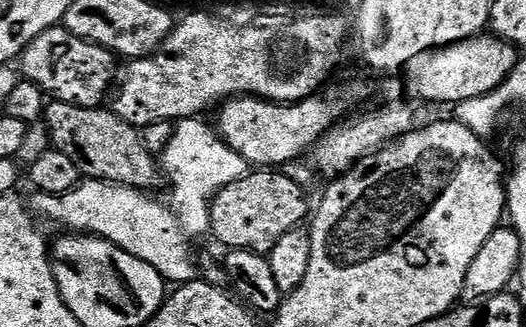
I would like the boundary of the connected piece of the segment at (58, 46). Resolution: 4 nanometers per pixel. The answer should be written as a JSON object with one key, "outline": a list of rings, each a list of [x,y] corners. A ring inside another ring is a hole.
{"outline":[[[57,25],[43,31],[29,47],[22,52],[24,59],[23,78],[37,83],[45,96],[58,103],[69,103],[79,107],[100,107],[108,82],[112,79],[114,56],[105,47],[99,47],[85,39],[74,37],[64,26]]]}

